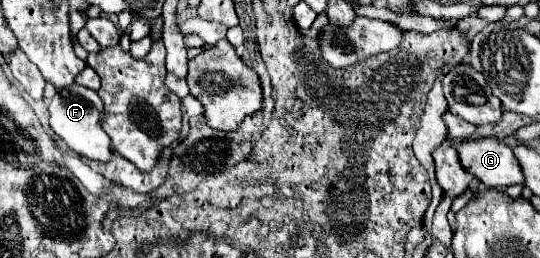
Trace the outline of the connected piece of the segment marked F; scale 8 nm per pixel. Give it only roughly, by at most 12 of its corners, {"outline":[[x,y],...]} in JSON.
{"outline":[[56,90],[50,128],[78,154],[106,162],[98,92]]}

